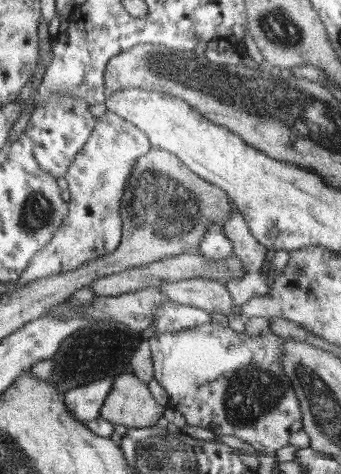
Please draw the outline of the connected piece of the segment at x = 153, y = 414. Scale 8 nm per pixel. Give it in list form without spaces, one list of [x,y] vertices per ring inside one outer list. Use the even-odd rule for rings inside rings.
[[[133,373],[113,379],[100,416],[130,428],[151,427],[162,418],[165,407],[156,402],[148,384]]]

